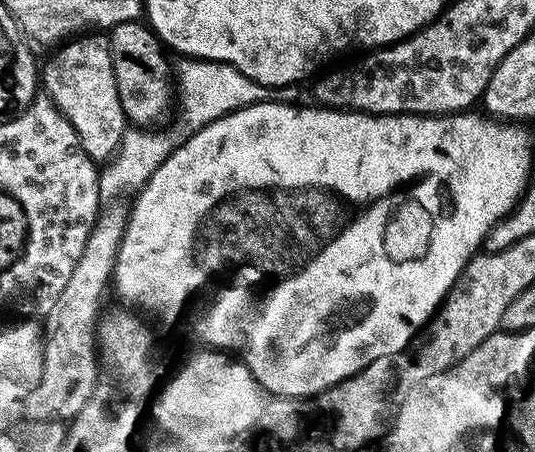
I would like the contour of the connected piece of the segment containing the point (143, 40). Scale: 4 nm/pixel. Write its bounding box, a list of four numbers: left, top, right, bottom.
[108,20,172,126]

